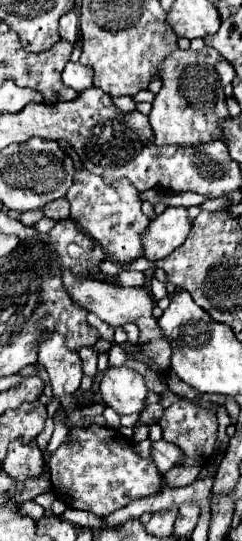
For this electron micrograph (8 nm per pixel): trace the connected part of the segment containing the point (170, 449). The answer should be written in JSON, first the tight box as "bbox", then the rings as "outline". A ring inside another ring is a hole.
{"bbox":[152,440,184,472],"outline":[[[158,440],[158,442],[152,442],[152,458],[156,462],[156,468],[160,468],[162,472],[168,472],[170,468],[180,466],[180,462],[184,460],[184,452],[174,444]]]}

